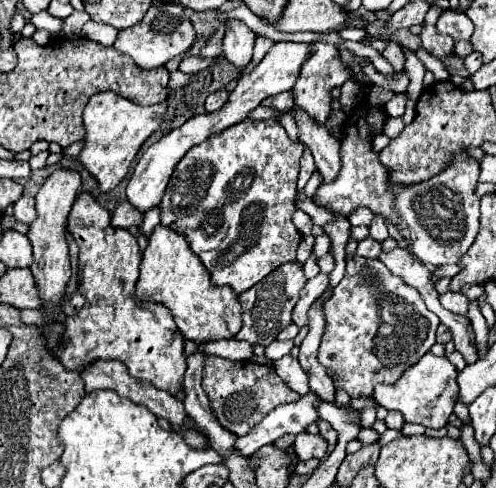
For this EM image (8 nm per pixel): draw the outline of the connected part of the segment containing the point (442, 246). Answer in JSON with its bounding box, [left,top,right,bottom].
[313,102,479,266]

